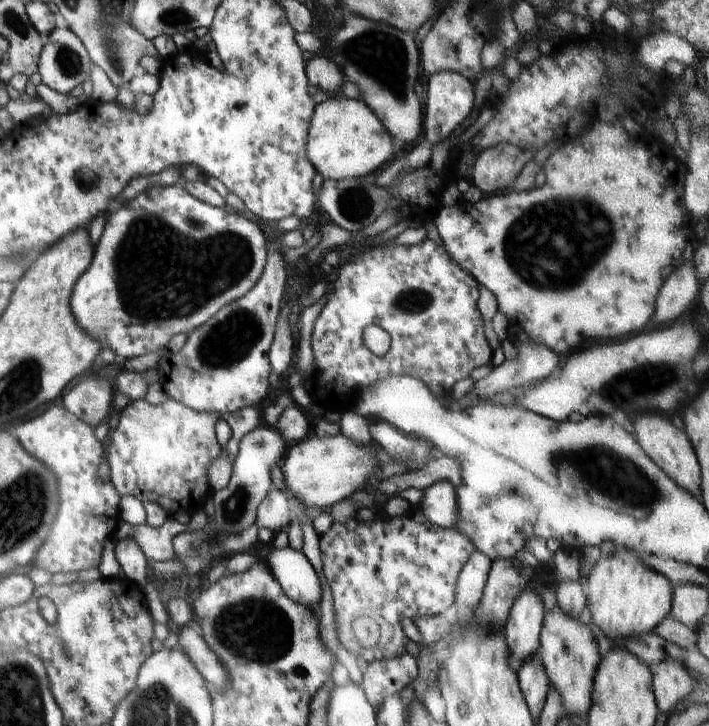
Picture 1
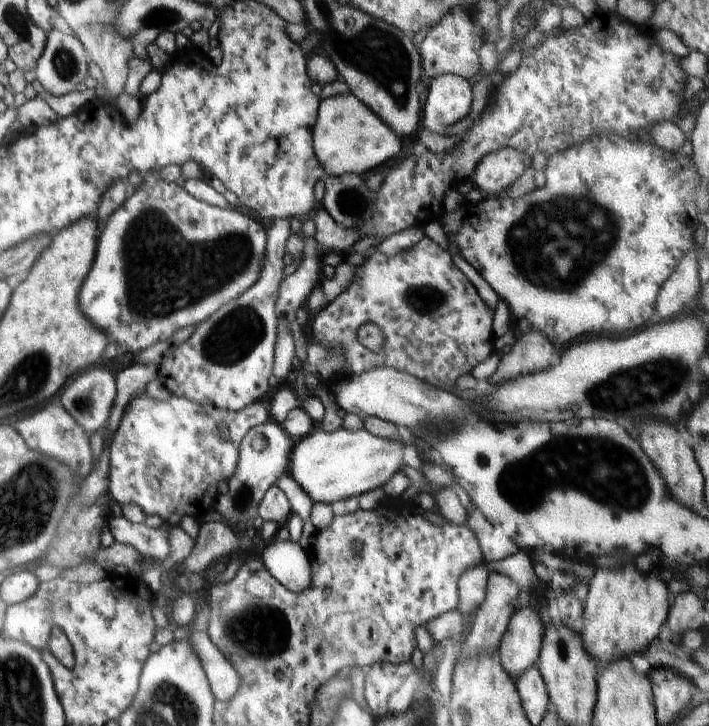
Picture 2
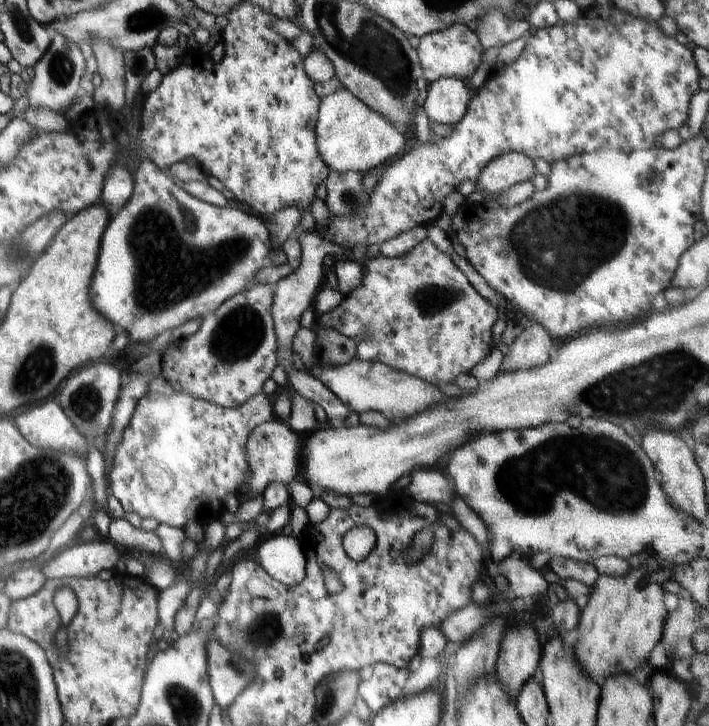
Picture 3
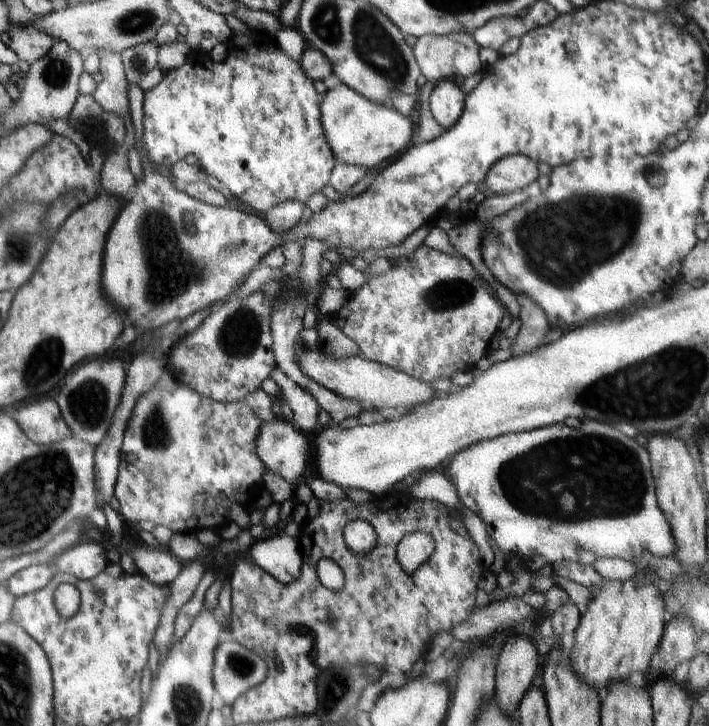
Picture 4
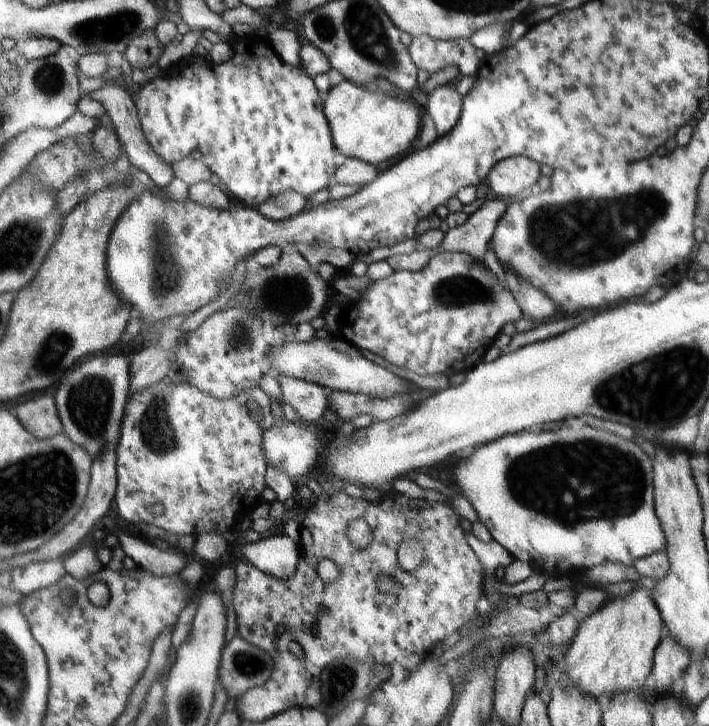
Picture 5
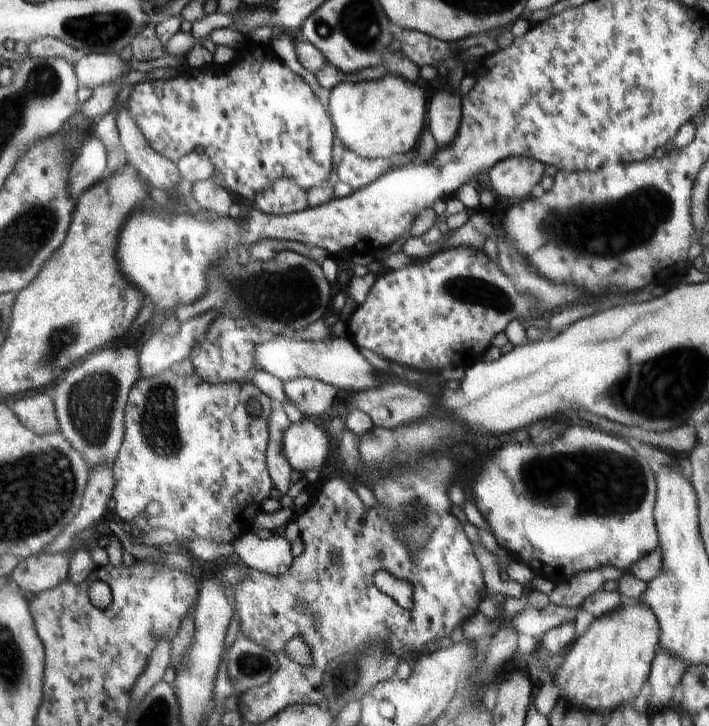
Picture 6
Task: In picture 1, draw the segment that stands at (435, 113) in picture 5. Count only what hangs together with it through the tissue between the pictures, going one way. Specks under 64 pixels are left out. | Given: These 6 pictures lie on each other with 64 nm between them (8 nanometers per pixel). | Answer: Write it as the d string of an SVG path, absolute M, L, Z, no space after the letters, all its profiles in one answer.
M440 71L428 76L426 118L426 139L412 151L412 164L409 158L410 169L419 169L425 166L432 154L432 147L438 140L448 138L472 113L474 104L474 83L465 76L452 71Z

